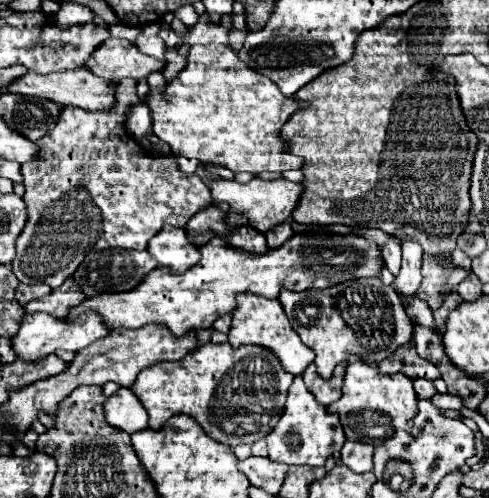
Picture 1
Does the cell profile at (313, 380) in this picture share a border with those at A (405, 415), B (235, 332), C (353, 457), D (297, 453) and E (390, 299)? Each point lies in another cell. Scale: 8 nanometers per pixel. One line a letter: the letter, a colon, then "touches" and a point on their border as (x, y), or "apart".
A: touches (342, 385)
B: touches (306, 369)
C: apart
D: touches (311, 392)
E: touches (320, 375)

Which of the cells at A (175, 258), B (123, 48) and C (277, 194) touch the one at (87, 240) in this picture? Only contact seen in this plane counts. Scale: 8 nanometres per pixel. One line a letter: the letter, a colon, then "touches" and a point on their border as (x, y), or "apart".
A: touches (161, 228)
B: touches (128, 77)
C: touches (210, 192)

